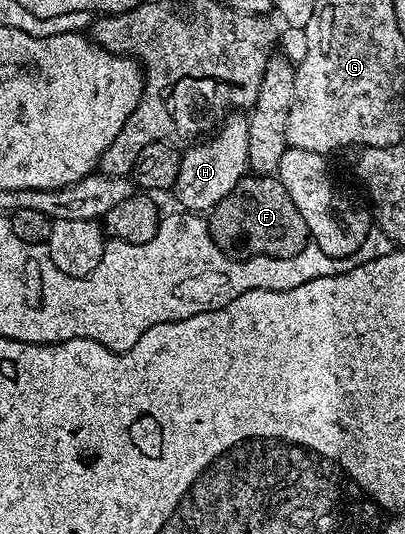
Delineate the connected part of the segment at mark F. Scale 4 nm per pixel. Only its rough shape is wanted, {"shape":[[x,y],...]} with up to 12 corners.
{"shape":[[245,176],[207,211],[229,256],[294,256],[306,220],[276,176]]}

